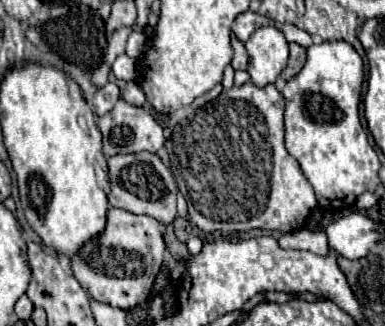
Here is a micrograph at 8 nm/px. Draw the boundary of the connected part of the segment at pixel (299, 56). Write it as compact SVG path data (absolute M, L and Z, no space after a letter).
M289 44L289 50L291 50L291 54L289 54L289 62L287 62L285 70L281 72L281 78L283 78L285 82L291 80L291 78L295 78L295 76L299 74L299 70L303 68L303 64L305 64L305 48L303 48L303 46Z

